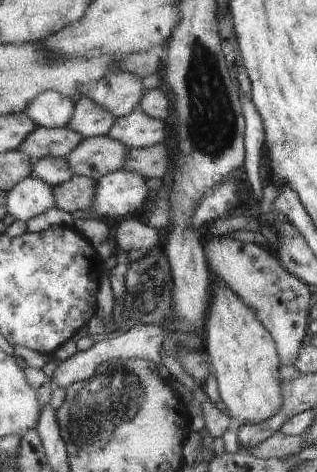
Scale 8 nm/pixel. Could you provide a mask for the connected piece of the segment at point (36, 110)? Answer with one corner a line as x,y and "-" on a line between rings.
51,90
38,97
24,113
36,120
38,126
64,128
71,125
76,107
72,97

